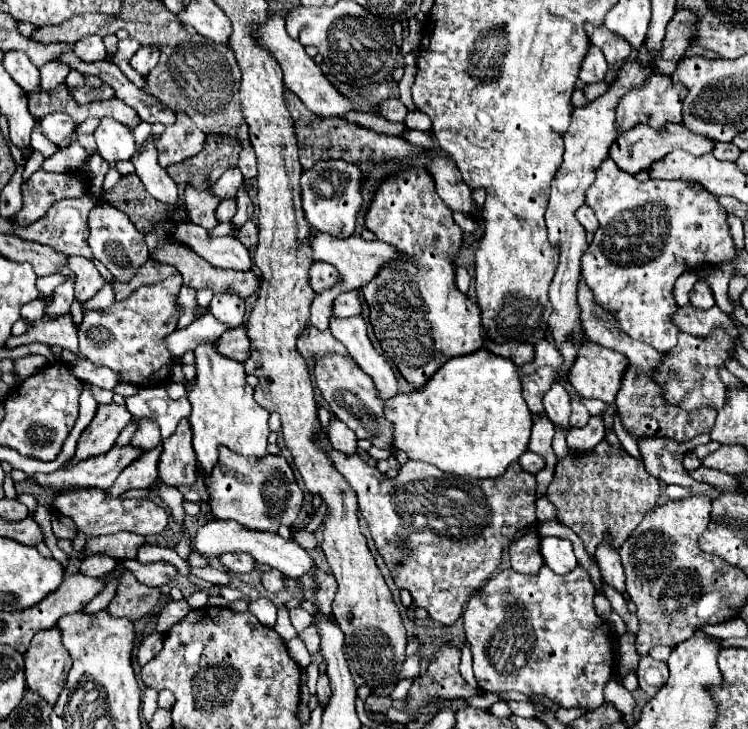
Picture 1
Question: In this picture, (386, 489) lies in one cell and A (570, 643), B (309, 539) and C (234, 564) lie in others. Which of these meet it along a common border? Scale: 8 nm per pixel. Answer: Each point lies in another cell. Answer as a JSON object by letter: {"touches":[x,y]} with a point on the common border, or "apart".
{"A":{"touches":[488,579]},"B":"apart","C":"apart"}

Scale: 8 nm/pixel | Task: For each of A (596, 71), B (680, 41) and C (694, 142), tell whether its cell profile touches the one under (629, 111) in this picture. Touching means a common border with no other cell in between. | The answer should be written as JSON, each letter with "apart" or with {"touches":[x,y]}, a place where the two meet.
{"A":"apart","B":{"touches":[662,73]},"C":{"touches":[651,126]}}

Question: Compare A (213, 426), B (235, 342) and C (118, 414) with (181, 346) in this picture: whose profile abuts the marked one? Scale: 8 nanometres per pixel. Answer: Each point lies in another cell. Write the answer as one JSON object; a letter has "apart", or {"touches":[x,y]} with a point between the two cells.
{"A":{"touches":[204,342]},"B":{"touches":[222,333]},"C":"apart"}

